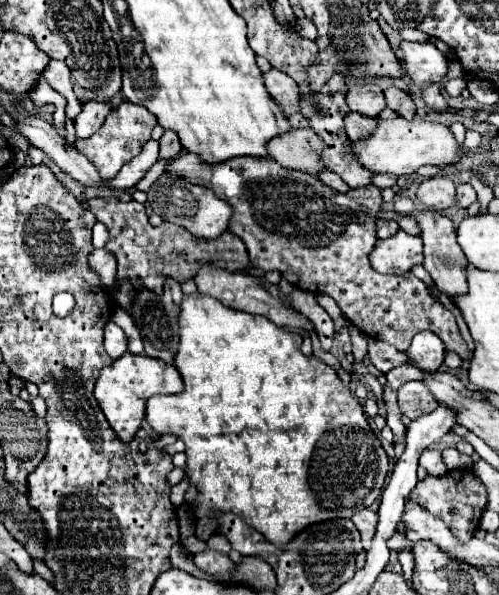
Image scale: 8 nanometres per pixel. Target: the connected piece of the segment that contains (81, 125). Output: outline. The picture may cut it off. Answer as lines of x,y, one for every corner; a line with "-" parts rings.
97,101
85,103
81,113
75,117
75,137
85,139
85,137
97,133
109,111
111,111
111,107
107,103
97,103

